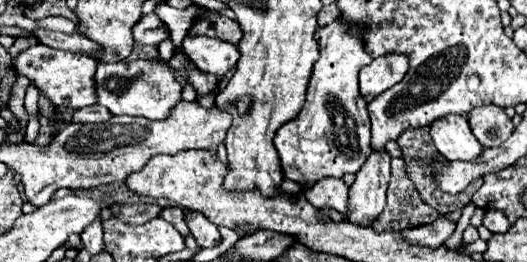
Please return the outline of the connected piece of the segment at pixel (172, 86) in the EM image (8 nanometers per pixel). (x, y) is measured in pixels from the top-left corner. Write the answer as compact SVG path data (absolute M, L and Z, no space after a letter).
M166 38L158 44L156 60L134 60L134 62L114 62L114 64L98 64L96 70L96 90L98 104L108 108L110 114L128 114L142 116L148 120L164 120L170 114L170 108L182 100L182 84L174 78L168 62L174 54L172 40Z

